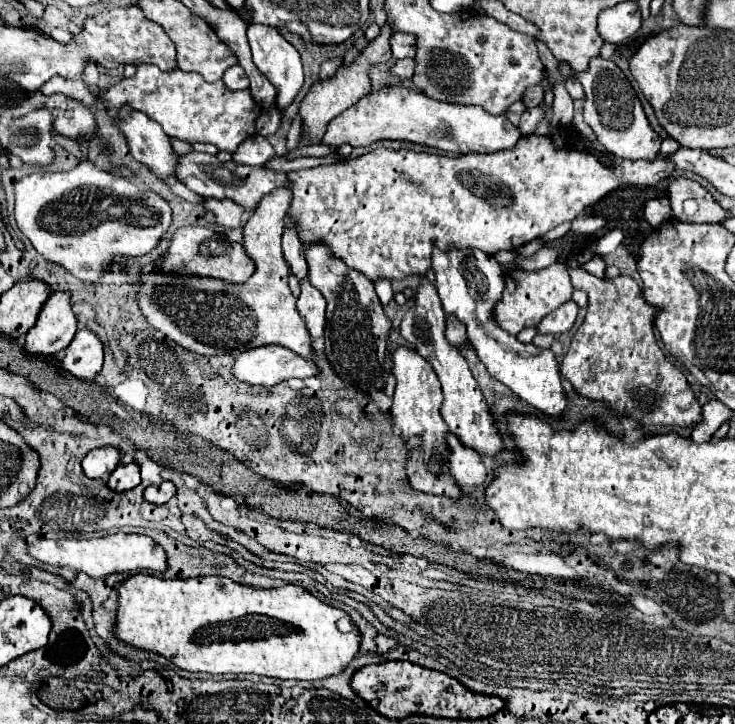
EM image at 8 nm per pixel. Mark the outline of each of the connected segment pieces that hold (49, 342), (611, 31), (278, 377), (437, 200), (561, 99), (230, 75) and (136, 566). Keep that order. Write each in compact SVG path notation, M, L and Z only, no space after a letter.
M57 291L39 313L35 327L27 333L25 349L29 353L53 355L65 349L77 331L77 317L71 305L71 293Z
M625 1L599 15L597 33L605 43L621 43L641 27L641 13L637 1Z
M265 345L241 353L233 365L233 373L249 385L271 387L291 377L313 377L319 373L319 367L281 345Z
M527 135L521 137L513 149L489 155L467 153L459 157L445 157L423 151L417 153L405 149L377 149L355 159L345 159L337 165L323 165L291 173L275 173L263 167L235 165L233 161L221 163L219 167L219 159L215 155L189 151L187 155L177 155L175 175L201 197L229 197L245 209L257 207L263 195L289 183L293 191L289 219L297 219L301 241L327 243L331 251L349 267L365 273L371 281L375 281L377 277L403 279L407 275L425 275L431 267L431 247L435 241L441 249L449 249L451 245L477 247L489 255L495 255L501 249L515 251L521 245L543 237L553 227L565 221L573 221L585 207L601 201L611 191L623 185L653 187L661 179L669 177L673 169L673 163L665 161L663 157L657 157L655 161L625 159L621 165L607 167L591 153L555 149L551 137L547 135Z
M561 81L561 85L553 93L555 93L553 117L551 117L553 125L555 127L559 127L559 125L571 125L573 123L573 101L571 101L571 97L565 91L563 81Z
M241 65L229 67L229 69L223 73L223 83L225 83L231 91L237 91L237 89L249 89L249 79L247 79L245 71L241 69Z
M107 535L91 541L35 541L29 545L29 555L39 559L41 563L51 563L51 565L65 565L75 571L83 571L93 579L105 579L109 575L117 573L139 573L139 571L157 571L163 573L167 571L167 555L163 553L161 545L157 545L151 537L147 535Z

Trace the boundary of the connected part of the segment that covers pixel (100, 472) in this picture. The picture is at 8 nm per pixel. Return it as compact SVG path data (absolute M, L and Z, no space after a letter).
M99 447L89 451L81 465L87 477L105 479L119 465L119 459L121 459L121 451L117 447Z

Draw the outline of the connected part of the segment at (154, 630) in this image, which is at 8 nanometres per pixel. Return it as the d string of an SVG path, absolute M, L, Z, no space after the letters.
M135 575L127 579L119 587L119 613L117 613L117 625L115 625L115 635L123 641L129 641L131 645L147 651L155 651L171 659L177 667L187 669L187 671L203 671L203 673L255 673L255 675L267 675L267 677L277 677L277 679L303 679L303 681L315 681L315 679L329 679L333 675L339 675L353 657L359 653L361 645L361 631L351 623L351 617L335 609L323 601L319 601L315 595L311 595L307 589L299 585L285 585L279 589L255 589L247 585L239 585L227 577L195 577L195 579L159 579L151 575Z

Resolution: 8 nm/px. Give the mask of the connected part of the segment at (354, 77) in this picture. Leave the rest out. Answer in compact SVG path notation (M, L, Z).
M389 25L381 27L381 33L377 39L373 39L357 57L353 63L349 65L339 65L335 75L331 75L329 79L317 79L311 89L307 91L307 95L303 97L303 101L299 103L299 117L301 117L301 135L299 135L299 147L309 147L309 145L319 145L323 131L327 129L331 117L337 117L339 113L343 113L345 109L349 109L351 105L355 105L359 99L367 97L367 93L371 93L371 79L369 79L369 71L375 63L379 61L389 61L391 59L391 47L389 47L389 37L391 37L391 29Z

